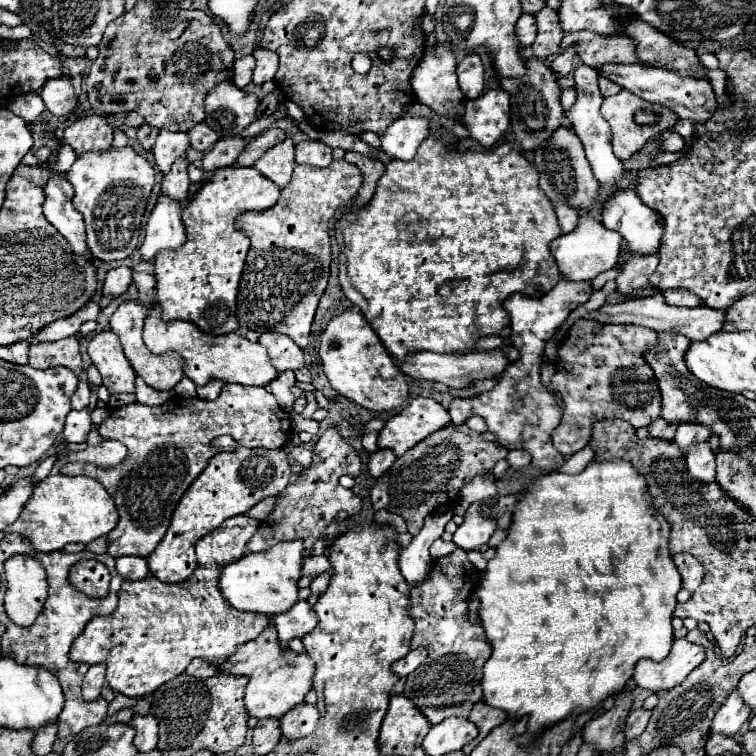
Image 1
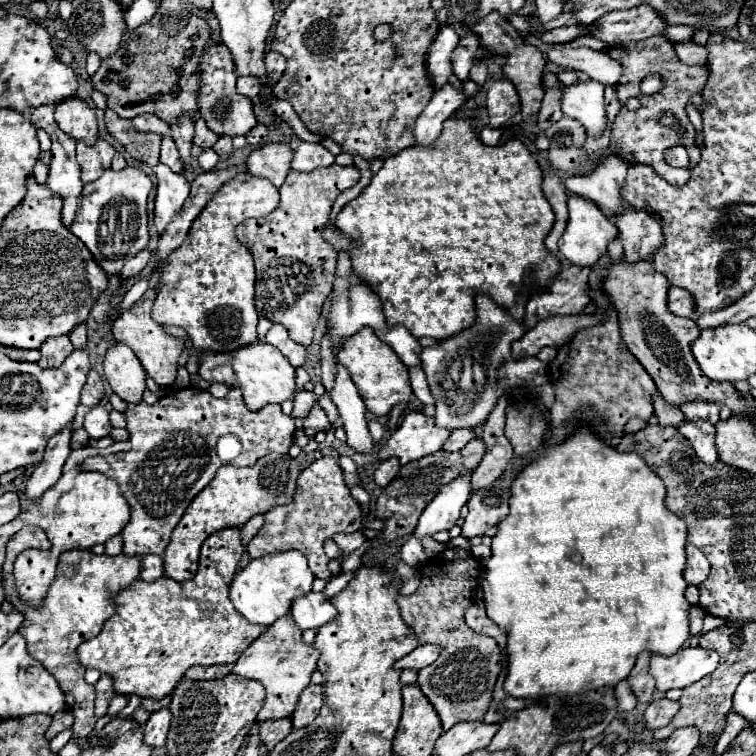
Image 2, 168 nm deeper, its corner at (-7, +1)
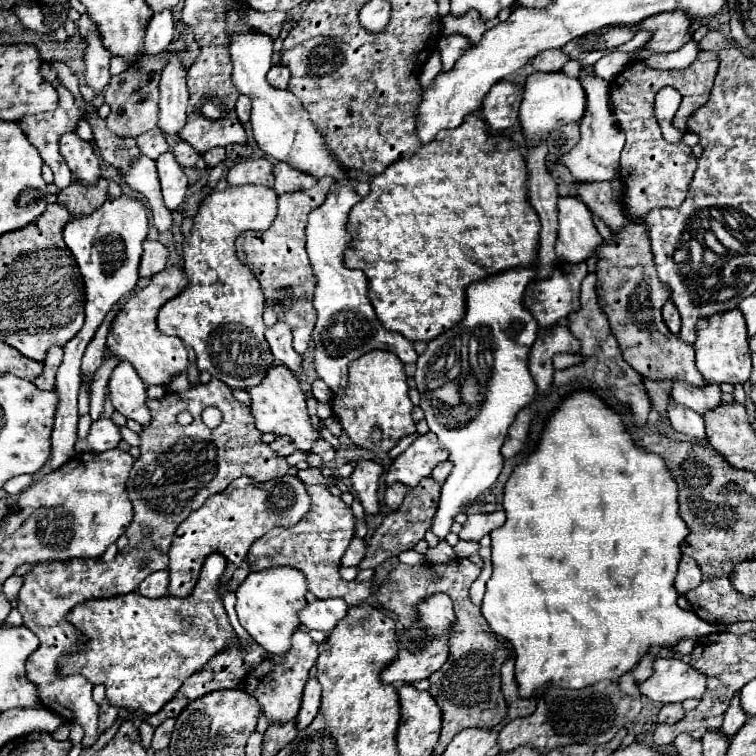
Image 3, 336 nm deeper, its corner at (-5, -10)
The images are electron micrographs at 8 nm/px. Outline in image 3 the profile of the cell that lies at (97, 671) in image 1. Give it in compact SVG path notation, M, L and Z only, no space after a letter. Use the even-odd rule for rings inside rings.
M106 699L102 701L102 705L100 705L100 721L98 721L98 731L102 733L102 731L106 731L114 721L116 721L116 717L118 717L118 709L116 707L112 707Z

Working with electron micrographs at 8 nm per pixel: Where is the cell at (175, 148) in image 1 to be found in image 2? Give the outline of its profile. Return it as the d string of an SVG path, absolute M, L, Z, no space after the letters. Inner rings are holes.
M162 138L162 146L160 146L160 162L166 164L172 172L176 174L184 174L186 168L180 160L180 154L178 154L178 148L174 144L172 138Z

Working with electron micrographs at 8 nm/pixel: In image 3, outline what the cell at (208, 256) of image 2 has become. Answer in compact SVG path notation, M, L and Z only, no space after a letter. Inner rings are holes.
M240 185L240 187L226 187L222 191L214 191L200 205L194 217L192 235L184 245L184 273L188 277L188 285L174 299L166 301L156 317L156 325L162 333L176 335L194 349L196 367L200 371L208 371L212 377L220 379L232 389L252 387L254 383L258 383L258 379L262 379L264 371L268 371L268 365L274 365L268 343L264 339L264 331L266 331L262 321L264 295L252 271L238 261L234 241L244 231L264 231L272 225L276 217L276 197L278 195L272 189L262 185Z

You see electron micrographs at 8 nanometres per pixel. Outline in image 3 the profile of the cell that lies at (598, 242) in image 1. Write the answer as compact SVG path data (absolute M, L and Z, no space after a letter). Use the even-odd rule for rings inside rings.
M560 197L558 223L556 255L560 261L582 263L604 241L592 221L590 209L576 197Z

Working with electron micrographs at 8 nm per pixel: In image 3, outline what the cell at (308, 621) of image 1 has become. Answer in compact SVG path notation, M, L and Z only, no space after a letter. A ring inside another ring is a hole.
M326 599L326 601L314 601L308 603L308 607L304 607L298 617L300 623L306 629L316 629L316 631L324 631L330 633L336 623L346 615L348 605L342 599Z

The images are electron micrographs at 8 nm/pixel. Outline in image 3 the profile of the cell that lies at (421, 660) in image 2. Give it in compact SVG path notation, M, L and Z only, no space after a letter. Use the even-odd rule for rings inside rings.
M430 595L430 599L426 599L420 605L418 625L412 627L410 631L404 631L406 635L402 635L398 639L398 645L400 645L398 657L394 659L394 663L390 663L390 667L386 667L382 671L382 681L390 683L390 685L414 683L420 679L428 679L434 671L438 671L448 659L448 647L446 647L446 637L442 635L442 627L448 627L448 623L452 623L452 621L454 621L454 611L452 611L450 597L448 595Z

